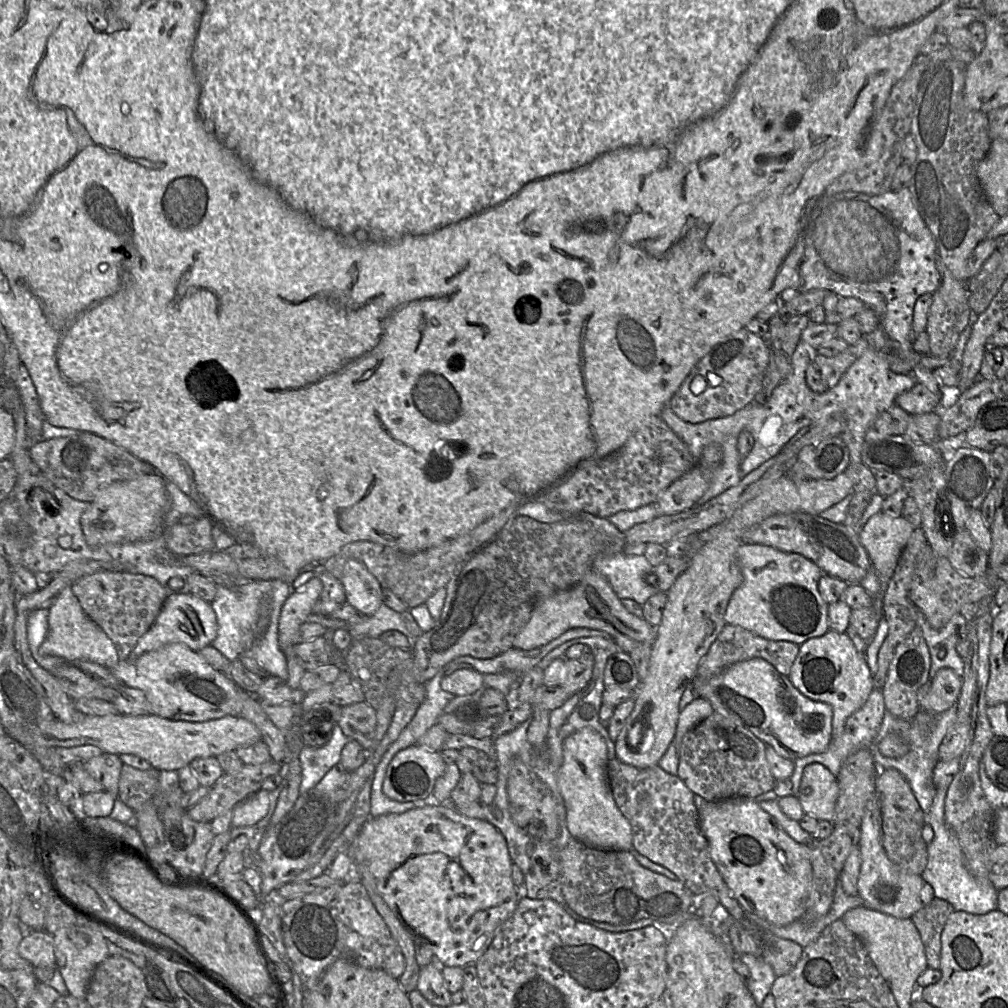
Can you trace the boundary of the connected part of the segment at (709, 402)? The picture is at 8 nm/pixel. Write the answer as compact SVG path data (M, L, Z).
M742 328L700 359L670 399L669 407L691 424L730 416L754 402L755 395L763 388L770 359L771 347L766 339Z

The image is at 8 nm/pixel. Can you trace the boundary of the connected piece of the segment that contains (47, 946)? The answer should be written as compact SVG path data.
M44 930L26 932L19 944L19 954L33 968L56 966L53 935Z

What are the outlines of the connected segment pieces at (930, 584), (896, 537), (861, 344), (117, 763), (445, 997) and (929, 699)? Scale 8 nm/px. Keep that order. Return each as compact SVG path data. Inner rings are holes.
M947 556L937 558L934 575L928 580L921 580L916 571L910 585L910 599L922 611L929 624L934 629L943 628L949 620L960 613L962 606L977 603L987 596L994 596L993 577L988 573L969 577L958 572L950 563Z
M881 511L868 519L858 536L884 590L913 530L914 527L904 516L894 518Z
M863 336L856 343L848 345L845 351L832 357L812 352L812 363L819 369L822 380L829 389L839 382L842 375L862 356L868 347L866 337Z
M102 753L82 765L85 771L102 784L104 791L118 796L118 783L123 765L119 755Z
M434 957L427 966L421 968L417 989L431 1004L447 1007L452 1004L452 994L445 986L442 968Z
M951 668L940 669L932 680L930 690L921 700L925 712L940 714L959 700L963 679Z

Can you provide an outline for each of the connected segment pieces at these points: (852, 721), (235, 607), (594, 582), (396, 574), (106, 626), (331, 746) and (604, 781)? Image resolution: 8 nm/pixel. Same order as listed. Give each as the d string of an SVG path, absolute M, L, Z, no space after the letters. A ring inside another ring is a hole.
M875 689L871 692L865 704L846 720L841 736L836 739L831 737L829 747L826 751L817 754L810 754L794 761L794 772L790 778L792 782L792 796L797 797L801 778L807 765L820 763L837 777L844 761L851 754L861 749L870 749L880 729L885 712L886 708L883 694L880 690Z
M252 580L240 586L216 583L216 595L210 605L216 615L217 635L211 645L231 661L242 655L251 656L268 676L287 681L286 656L279 647L278 619L283 602L291 591L290 584L281 580ZM259 604L261 616L258 620Z
M594 569L573 587L539 597L533 606L527 624L516 635L513 648L531 650L543 646L567 630L573 628L589 628L607 633L616 643L619 651L630 653L637 646L653 643L655 627L642 617L629 613L621 604L607 579Z
M512 504L471 531L414 554L406 554L371 541L355 541L344 545L337 554L322 564L335 578L340 579L346 562L357 559L379 581L381 588L391 590L408 608L415 608L425 604L438 589L446 587L458 566L491 540L521 504Z
M95 572L77 579L71 587L85 614L114 644L119 661L129 658L138 640L154 623L167 596L153 577L128 572Z
M335 726L332 736L322 747L303 747L299 753L301 764L300 794L314 788L332 767L340 763L344 746L351 741L339 726Z
M583 728L563 741L563 761L557 771L557 786L566 809L566 827L572 837L588 846L629 852L645 868L678 881L669 869L638 853L633 847L632 828L617 807L607 778L607 747L597 731Z

